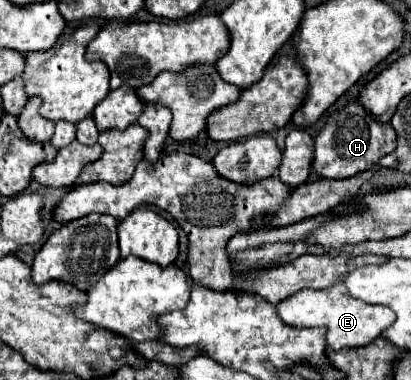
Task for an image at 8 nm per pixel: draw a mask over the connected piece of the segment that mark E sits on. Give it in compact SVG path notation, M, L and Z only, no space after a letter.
M335 283L327 289L301 289L299 293L283 299L279 305L279 317L293 327L327 327L327 345L335 351L343 349L343 347L363 347L369 345L371 341L375 341L377 337L381 337L383 329L387 329L393 321L395 321L395 313L385 307L385 305L367 305L365 301L359 301L355 297L351 297L347 293L347 287L343 283Z

